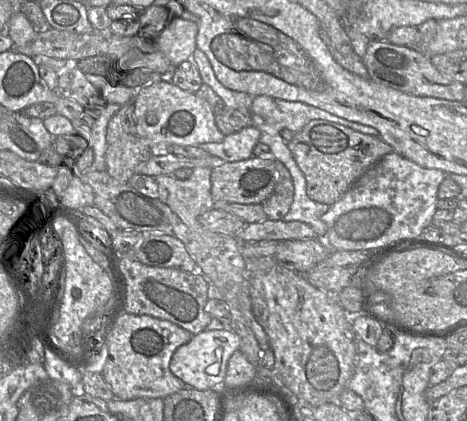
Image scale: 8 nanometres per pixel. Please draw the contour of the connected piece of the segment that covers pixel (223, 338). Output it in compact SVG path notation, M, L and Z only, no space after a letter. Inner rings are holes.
M231 329L204 330L193 335L189 342L174 352L170 361L170 370L187 386L198 390L217 389L225 379L230 357L240 349L240 344L240 337Z

